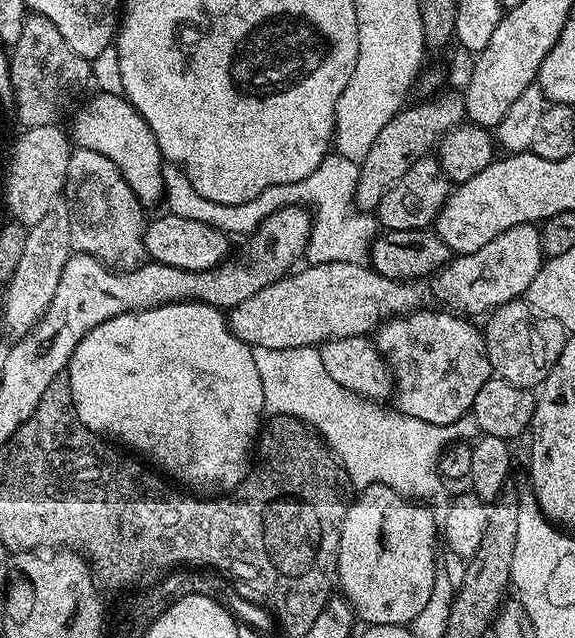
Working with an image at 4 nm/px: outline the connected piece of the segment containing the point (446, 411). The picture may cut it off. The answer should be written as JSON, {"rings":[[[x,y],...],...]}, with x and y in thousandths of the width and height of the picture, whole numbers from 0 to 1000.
{"rings":[[[715,486],[703,495],[680,495],[664,503],[654,516],[654,538],[657,541],[657,553],[671,564],[671,575],[678,578],[678,589],[685,594],[683,613],[692,621],[690,644],[699,646],[706,652],[722,652],[737,661],[751,661],[770,668],[784,668],[803,650],[816,647],[823,641],[828,630],[828,618],[835,618],[835,605],[842,605],[842,599],[856,594],[852,569],[849,567],[849,549],[845,547],[845,528],[816,500],[805,498],[802,494],[791,492],[783,486],[769,486],[776,489],[734,489],[736,486]]]}

